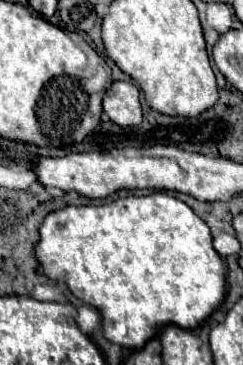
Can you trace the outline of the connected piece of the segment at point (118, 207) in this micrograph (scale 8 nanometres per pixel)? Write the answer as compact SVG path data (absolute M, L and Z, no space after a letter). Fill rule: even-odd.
M154 192L148 196L126 196L100 206L66 206L50 212L40 226L36 260L50 280L62 282L82 302L102 314L104 336L126 348L142 348L166 324L194 330L224 300L226 270L212 246L208 224L182 200Z

